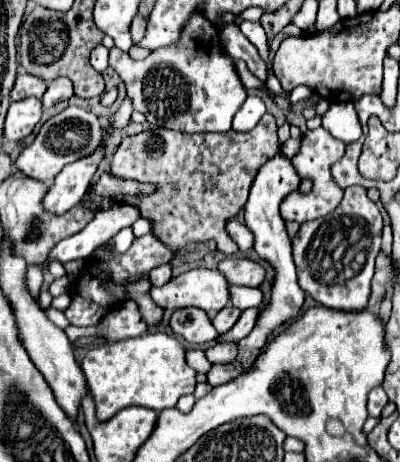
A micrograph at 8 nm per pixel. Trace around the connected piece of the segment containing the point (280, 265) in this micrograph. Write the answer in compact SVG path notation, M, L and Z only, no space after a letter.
M277 153L273 159L269 159L259 169L259 173L251 185L251 193L249 193L249 199L245 203L245 225L255 235L255 253L261 259L265 259L275 271L273 285L271 285L271 297L269 297L269 303L263 303L259 307L259 315L257 315L257 323L255 323L253 331L245 339L238 342L238 355L235 361L227 364L214 364L211 367L211 371L207 373L209 385L223 385L248 371L255 362L259 349L265 347L269 335L273 335L275 329L279 329L287 321L297 319L297 315L305 303L305 291L299 287L297 275L295 275L295 265L293 265L293 257L291 257L291 243L289 243L289 237L285 231L285 223L279 215L279 203L287 197L287 193L295 191L297 187L299 187L299 177L297 177L291 161L287 157L283 157L283 153Z

